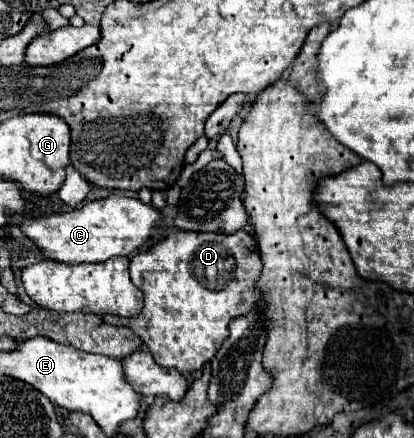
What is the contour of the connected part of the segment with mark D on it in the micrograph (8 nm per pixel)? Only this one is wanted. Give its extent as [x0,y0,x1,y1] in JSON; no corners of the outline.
[104,230,262,374]

